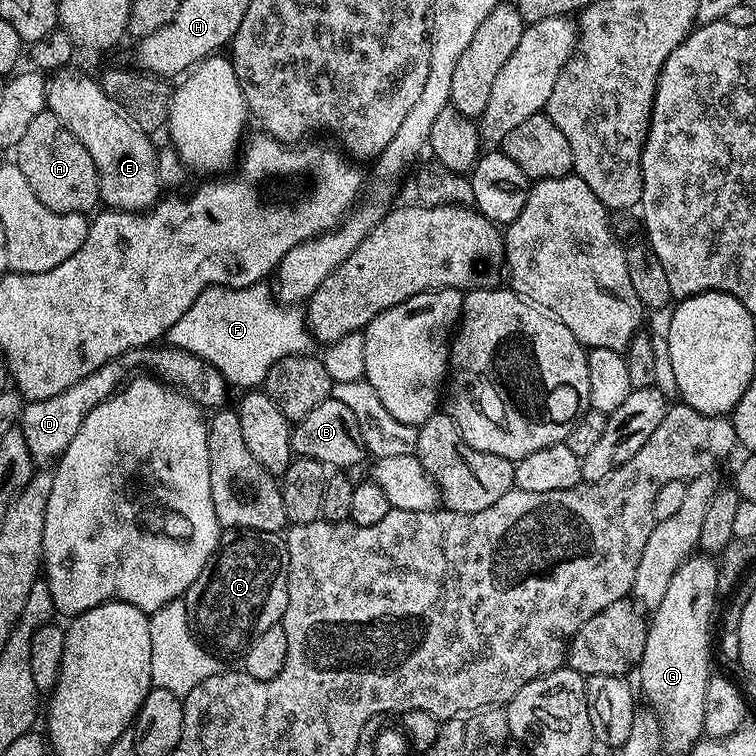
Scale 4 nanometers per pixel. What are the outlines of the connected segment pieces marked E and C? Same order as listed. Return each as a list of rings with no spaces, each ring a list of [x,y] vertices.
[[[64,70],[59,74],[53,75],[51,79],[47,81],[47,111],[52,112],[57,116],[62,122],[62,126],[66,126],[66,130],[70,130],[70,134],[74,134],[74,138],[78,138],[82,142],[82,146],[86,146],[87,152],[90,154],[90,158],[94,158],[94,166],[98,170],[98,182],[100,183],[100,198],[101,201],[108,208],[117,208],[120,212],[143,212],[145,210],[151,209],[152,205],[156,203],[157,200],[161,199],[162,196],[162,185],[158,174],[156,173],[156,153],[158,151],[157,145],[152,145],[150,141],[149,133],[143,132],[142,129],[137,128],[127,116],[124,115],[124,112],[120,107],[116,105],[105,94],[100,85],[99,79],[93,78],[92,80],[88,76],[75,76],[74,73],[68,72],[72,70]]]
[[[229,531],[216,545],[212,557],[206,562],[202,574],[194,582],[182,599],[188,611],[188,627],[196,640],[203,642],[213,653],[237,652],[243,654],[248,647],[270,626],[284,619],[288,601],[288,545],[274,533],[262,531]]]

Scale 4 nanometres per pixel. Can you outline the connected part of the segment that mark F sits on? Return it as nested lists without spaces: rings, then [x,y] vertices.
[[[267,283],[251,284],[245,288],[210,287],[198,298],[194,298],[194,306],[170,326],[166,337],[173,348],[181,348],[218,369],[233,389],[256,390],[263,385],[266,374],[270,374],[270,366],[287,356],[302,356],[313,347],[314,341],[308,330],[305,313],[299,307],[281,303]]]

